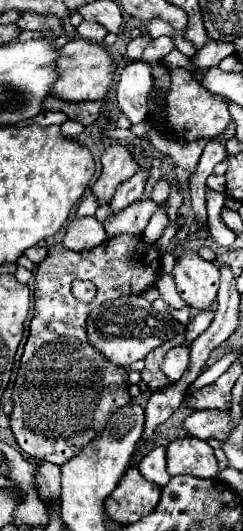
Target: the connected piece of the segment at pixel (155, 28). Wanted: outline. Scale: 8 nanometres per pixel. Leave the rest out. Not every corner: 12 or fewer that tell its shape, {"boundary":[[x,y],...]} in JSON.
{"boundary":[[160,20],[146,22],[146,30],[152,38],[162,34],[172,36],[172,28]]}

